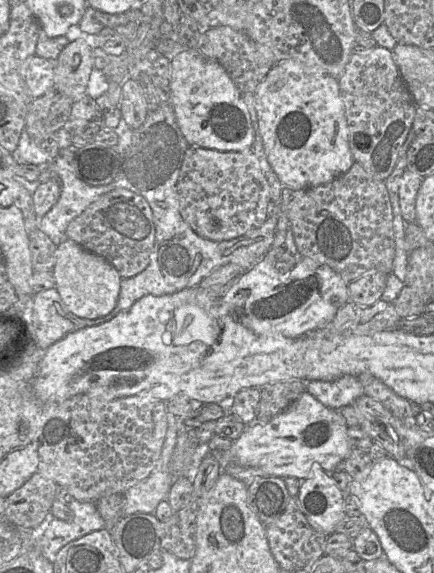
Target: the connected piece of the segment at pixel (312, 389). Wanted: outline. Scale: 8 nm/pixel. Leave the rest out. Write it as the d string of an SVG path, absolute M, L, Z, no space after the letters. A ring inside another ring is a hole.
M343 375L331 381L309 381L306 383L306 391L333 410L351 405L364 395L362 384L352 375Z

